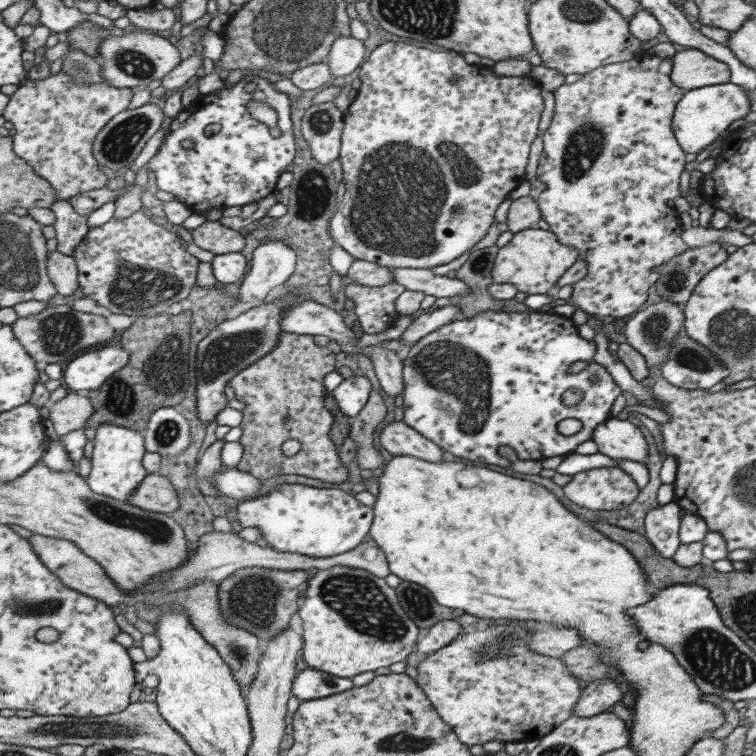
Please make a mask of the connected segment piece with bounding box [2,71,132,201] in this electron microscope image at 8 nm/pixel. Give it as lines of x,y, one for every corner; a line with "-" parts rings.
61,71
41,80
25,78
10,95
2,112
15,130
11,136
13,154
53,187
54,201
67,201
74,194
108,188
107,177
101,174
91,156
91,145
97,132
113,116
127,109
131,95
130,87
103,83
75,85

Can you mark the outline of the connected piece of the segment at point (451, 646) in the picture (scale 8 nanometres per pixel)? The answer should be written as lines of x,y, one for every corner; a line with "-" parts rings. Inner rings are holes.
481,622
481,632
460,634
453,642
442,646
433,654
427,654
416,668
416,685
426,694
440,719
453,731
459,742
468,747
483,744
489,740
497,742
540,739
553,727
567,720
572,706
580,697
578,680
565,670
558,658
535,654
526,645
529,630
525,625
519,628
517,622
505,626

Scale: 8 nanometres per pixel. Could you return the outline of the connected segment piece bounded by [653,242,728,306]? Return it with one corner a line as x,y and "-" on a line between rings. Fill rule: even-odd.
712,242
701,248
687,248
671,260
662,262
654,282
656,296
683,306
695,285
713,267
719,266
726,258
725,246

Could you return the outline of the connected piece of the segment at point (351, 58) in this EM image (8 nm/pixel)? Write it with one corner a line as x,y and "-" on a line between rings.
338,36
331,43
325,61
332,78
339,79
340,76
347,76
357,70
363,58
365,58
363,42
351,36

